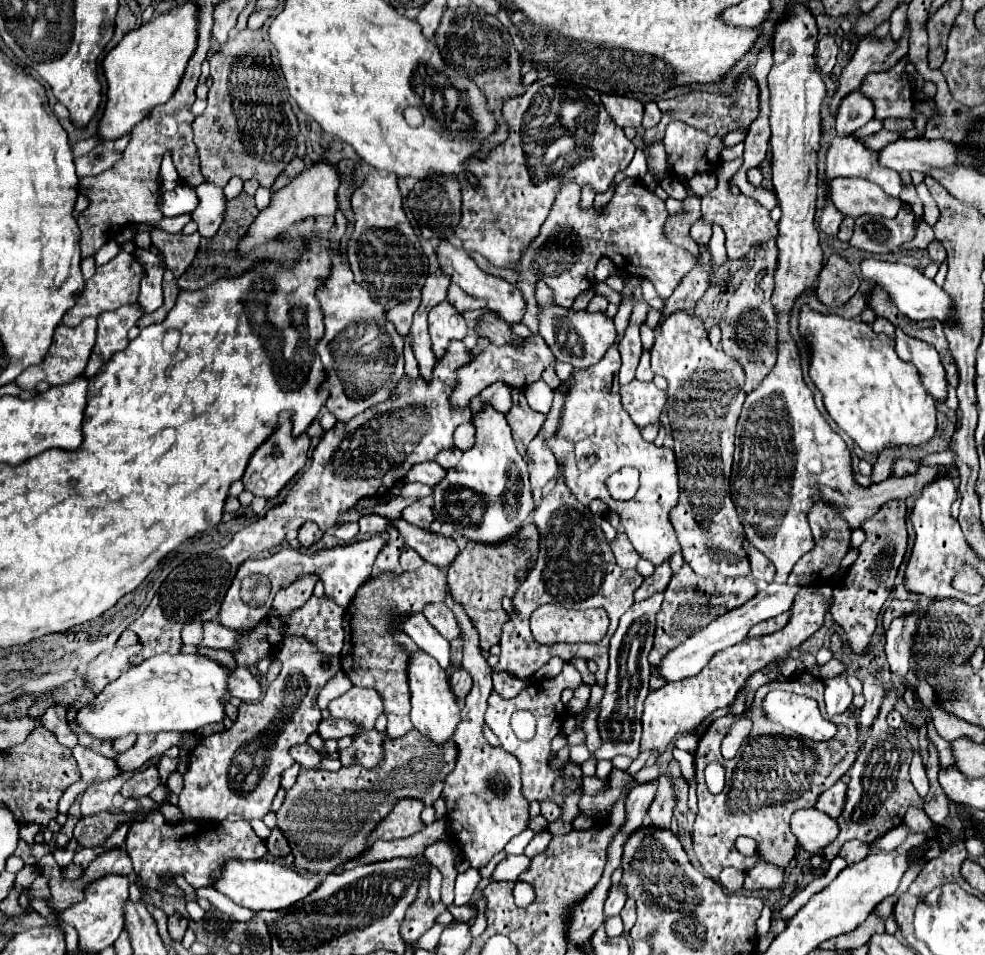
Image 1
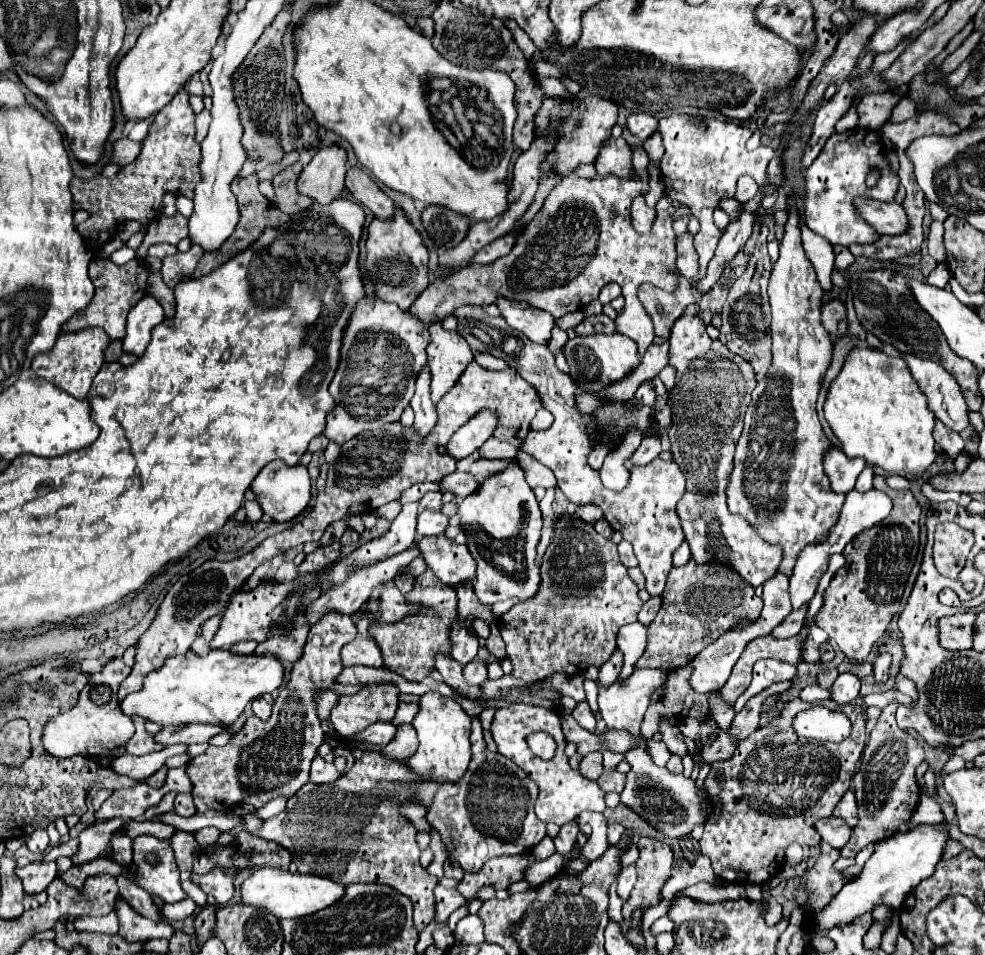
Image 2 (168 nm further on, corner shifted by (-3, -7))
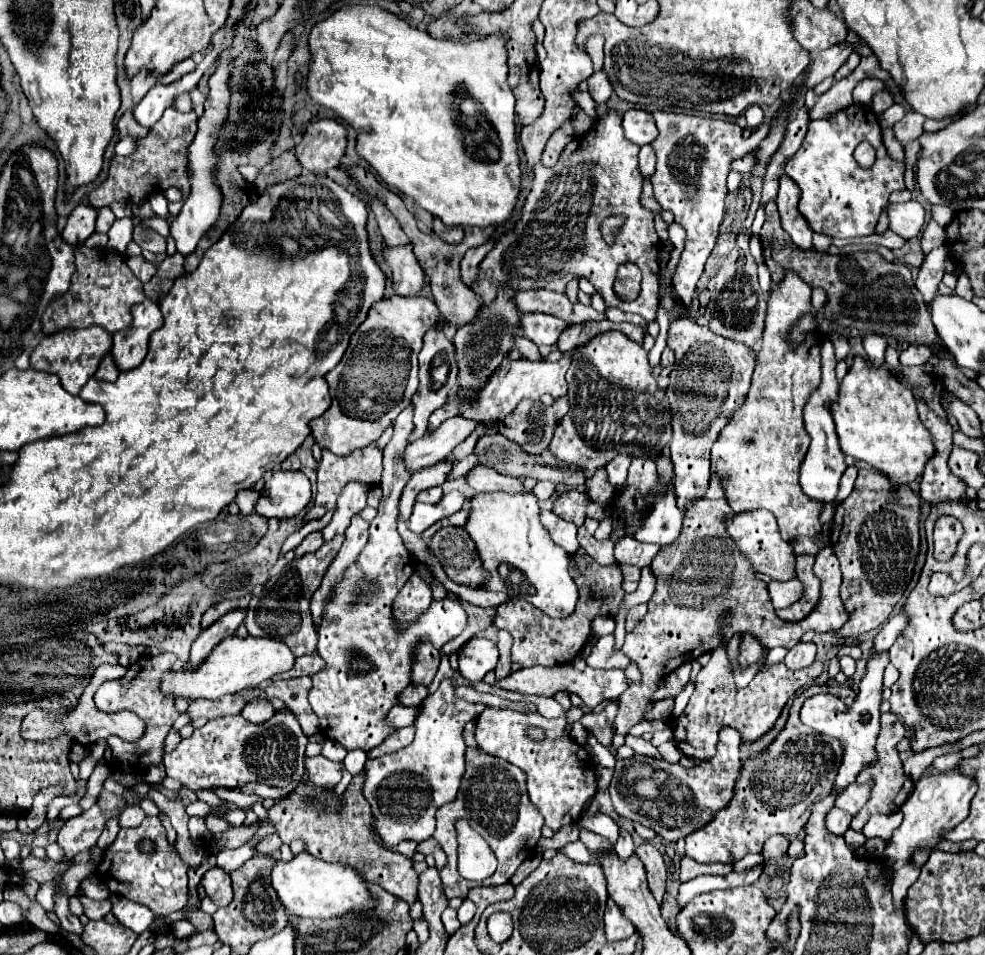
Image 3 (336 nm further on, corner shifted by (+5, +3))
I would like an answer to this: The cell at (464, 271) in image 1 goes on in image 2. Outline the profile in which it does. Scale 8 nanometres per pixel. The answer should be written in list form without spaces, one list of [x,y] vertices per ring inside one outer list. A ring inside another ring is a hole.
[[[506,297],[496,299],[500,315],[510,327],[522,331],[534,343],[546,343],[554,327],[554,317],[548,311],[532,307],[526,301],[512,301]]]

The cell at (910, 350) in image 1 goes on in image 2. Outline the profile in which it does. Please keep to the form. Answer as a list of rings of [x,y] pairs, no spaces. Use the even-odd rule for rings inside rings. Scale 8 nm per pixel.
[[[904,355],[904,361],[926,395],[928,409],[952,431],[968,427],[968,407],[956,379],[936,361],[920,359],[916,355]]]

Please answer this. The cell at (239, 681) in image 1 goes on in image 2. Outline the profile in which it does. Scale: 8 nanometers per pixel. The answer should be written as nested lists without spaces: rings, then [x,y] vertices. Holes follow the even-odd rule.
[[[258,697],[258,699],[252,701],[252,711],[258,719],[268,719],[268,715],[272,711],[272,705],[264,697]]]

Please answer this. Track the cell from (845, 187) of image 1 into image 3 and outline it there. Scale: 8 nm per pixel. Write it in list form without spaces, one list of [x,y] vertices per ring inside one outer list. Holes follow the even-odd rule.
[[[912,199],[908,203],[890,203],[888,205],[890,229],[904,239],[918,237],[924,225],[924,207]]]

